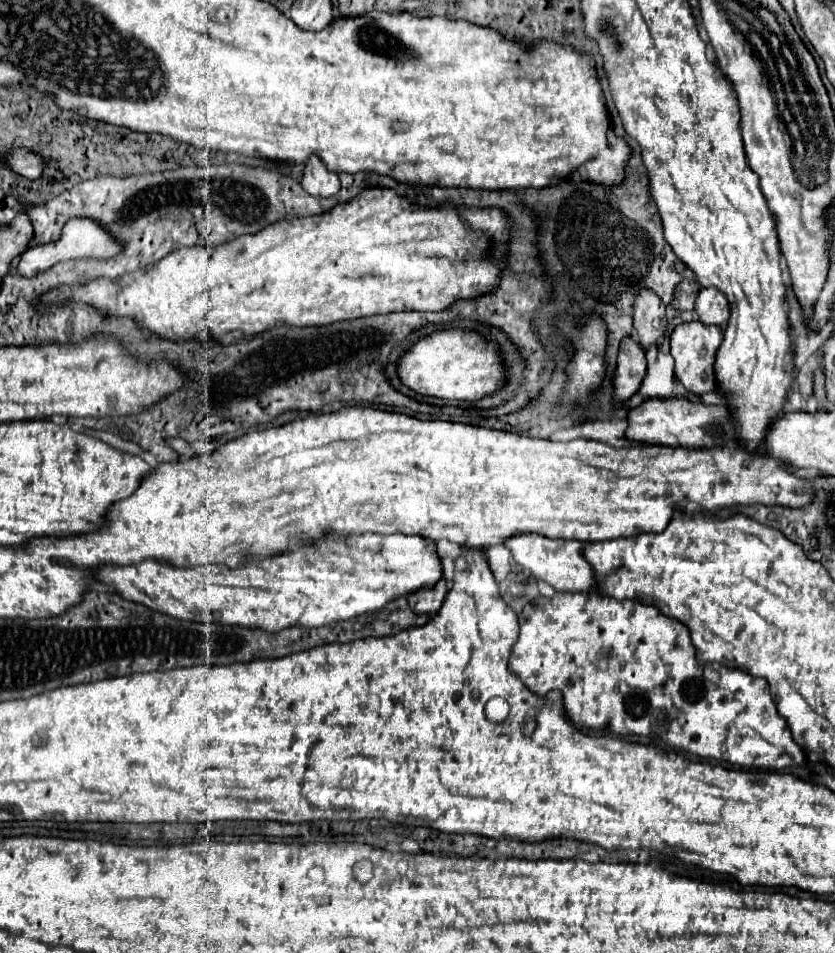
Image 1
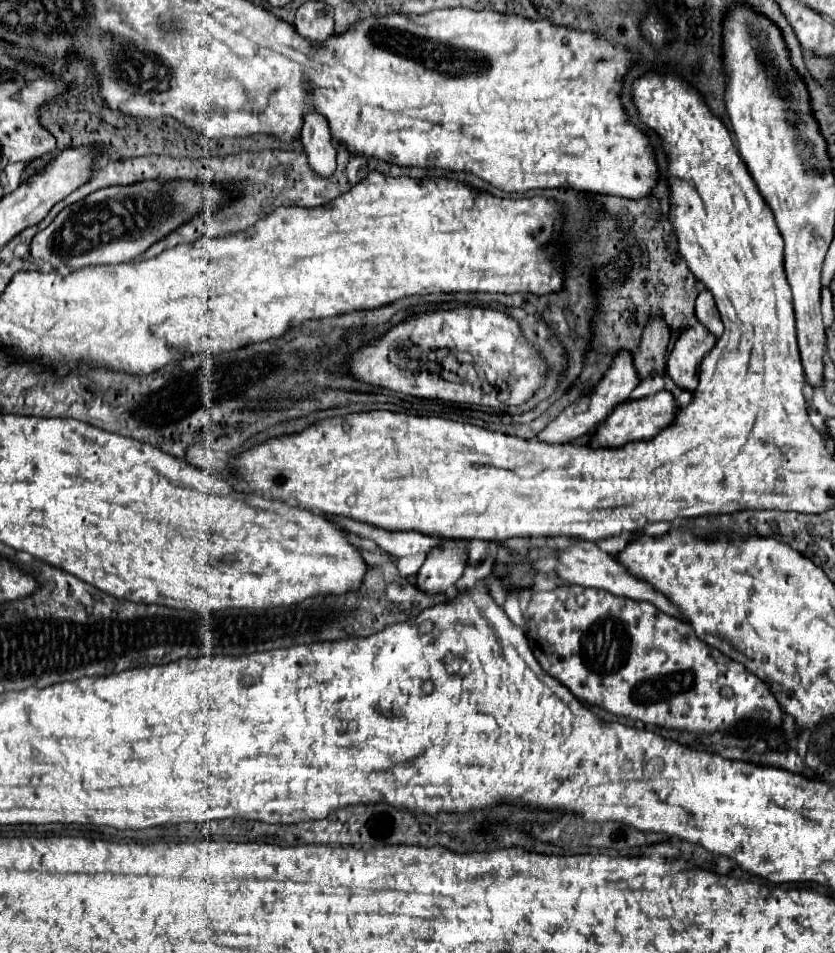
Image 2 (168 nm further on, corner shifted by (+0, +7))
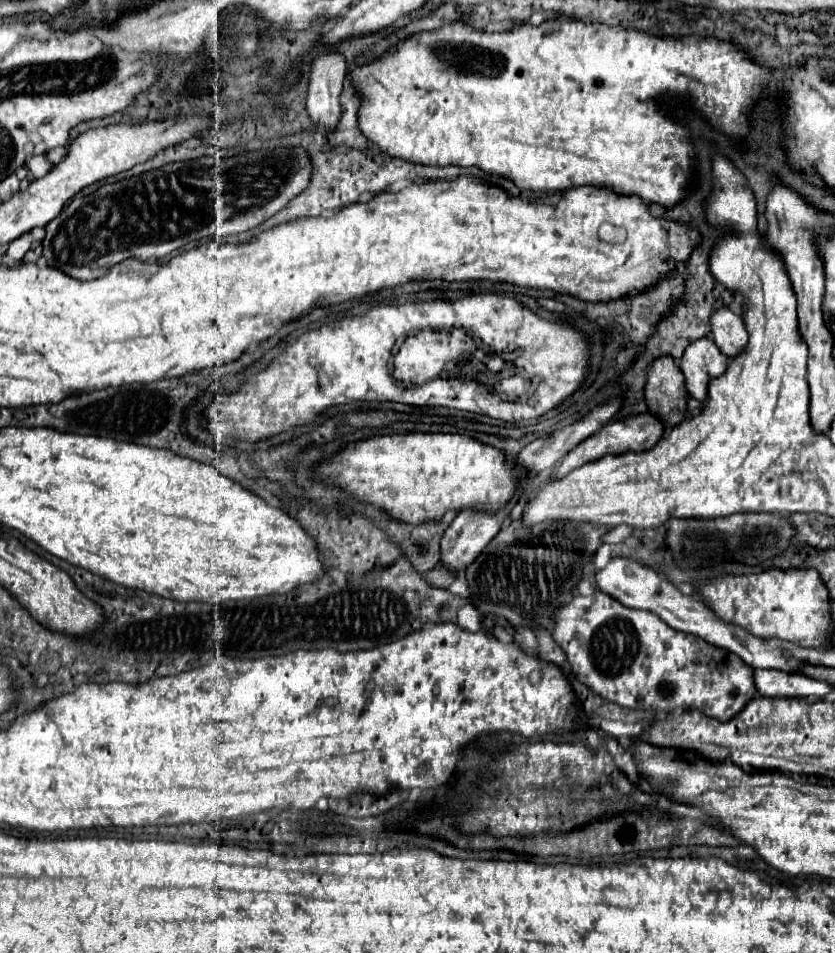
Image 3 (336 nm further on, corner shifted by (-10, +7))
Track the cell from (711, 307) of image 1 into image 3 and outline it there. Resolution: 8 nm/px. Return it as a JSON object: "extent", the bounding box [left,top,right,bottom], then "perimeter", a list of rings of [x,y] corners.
{"extent":[711,307,749,359],"perimeter":[[[721,307],[721,309],[717,309],[713,313],[713,317],[711,317],[711,333],[713,333],[715,345],[729,359],[743,353],[743,347],[747,345],[747,339],[749,339],[743,319],[733,315],[731,309],[727,309],[727,307]]]}

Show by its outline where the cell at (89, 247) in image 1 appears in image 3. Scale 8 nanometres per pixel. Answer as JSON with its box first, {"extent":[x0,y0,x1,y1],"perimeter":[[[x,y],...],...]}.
{"extent":[43,147,311,281],"perimeter":[[[275,147],[275,149],[255,149],[255,151],[243,151],[239,155],[233,155],[233,157],[223,157],[223,159],[217,159],[217,157],[201,157],[201,159],[195,159],[195,161],[175,161],[175,163],[169,163],[169,165],[163,165],[161,169],[153,169],[153,171],[147,171],[147,173],[141,173],[137,177],[131,177],[131,179],[123,179],[123,181],[117,181],[117,183],[109,183],[109,185],[103,185],[99,187],[95,193],[91,195],[85,195],[85,197],[75,197],[67,207],[65,211],[59,213],[59,217],[55,217],[51,223],[47,223],[47,237],[43,239],[43,257],[47,259],[47,265],[49,267],[55,267],[59,271],[63,271],[65,275],[73,277],[73,279],[79,279],[79,281],[89,281],[89,279],[95,279],[93,277],[93,271],[97,267],[113,267],[129,257],[135,257],[135,259],[141,259],[141,261],[149,261],[149,259],[161,259],[165,255],[169,255],[171,251],[187,245],[189,241],[199,241],[203,237],[213,237],[215,231],[217,235],[237,235],[237,233],[245,233],[245,231],[251,231],[255,227],[259,227],[263,221],[267,221],[269,217],[273,217],[275,213],[279,213],[281,209],[285,209],[289,205],[291,199],[295,199],[297,195],[293,193],[301,193],[311,181],[311,161],[307,157],[307,151],[303,147]]]}

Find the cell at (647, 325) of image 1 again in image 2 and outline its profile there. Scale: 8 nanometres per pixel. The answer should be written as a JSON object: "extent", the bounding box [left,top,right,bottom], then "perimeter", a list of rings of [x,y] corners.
{"extent":[635,317,669,379],"perimeter":[[[653,317],[649,325],[645,325],[645,333],[641,337],[641,345],[635,353],[635,367],[641,379],[645,379],[649,373],[657,373],[665,369],[665,355],[669,345],[669,325],[661,321],[659,317]]]}

